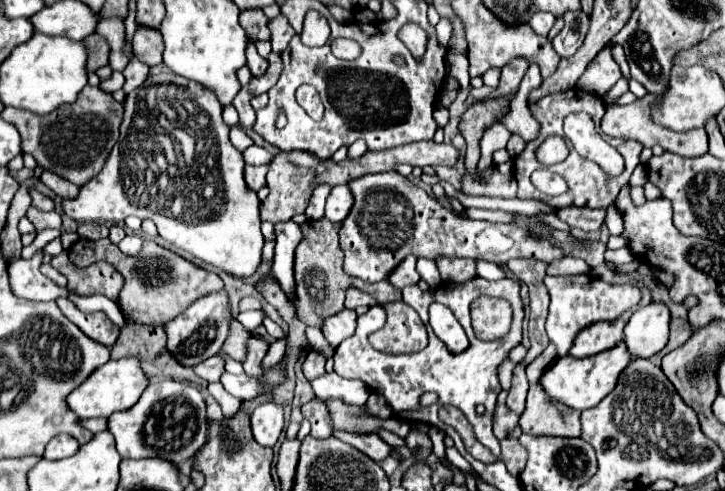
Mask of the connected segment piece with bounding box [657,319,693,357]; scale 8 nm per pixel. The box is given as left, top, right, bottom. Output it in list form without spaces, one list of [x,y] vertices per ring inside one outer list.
[[[673,319],[673,321],[671,321],[669,341],[667,341],[667,345],[665,345],[657,355],[659,355],[659,357],[665,357],[669,351],[673,351],[673,349],[677,349],[681,343],[685,343],[691,335],[693,335],[693,333],[691,333],[687,321],[683,321],[683,319]]]

